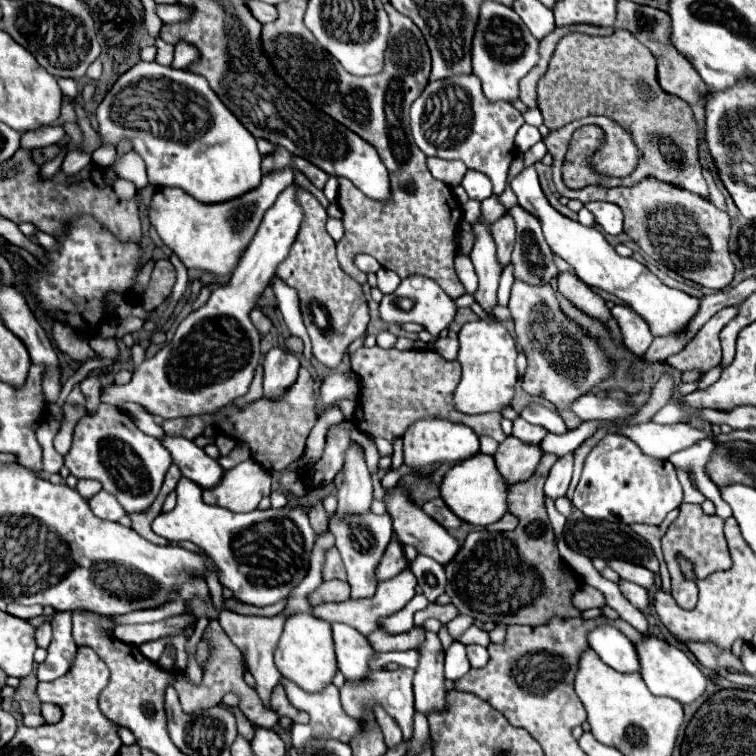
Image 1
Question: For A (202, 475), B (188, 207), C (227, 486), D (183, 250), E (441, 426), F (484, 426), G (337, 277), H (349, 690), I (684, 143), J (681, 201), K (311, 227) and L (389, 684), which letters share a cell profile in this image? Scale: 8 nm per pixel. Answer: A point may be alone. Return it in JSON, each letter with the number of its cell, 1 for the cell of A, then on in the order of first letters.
{"A":1,"B":2,"C":3,"D":2,"E":4,"F":5,"G":6,"H":7,"I":8,"J":9,"K":6,"L":7}

